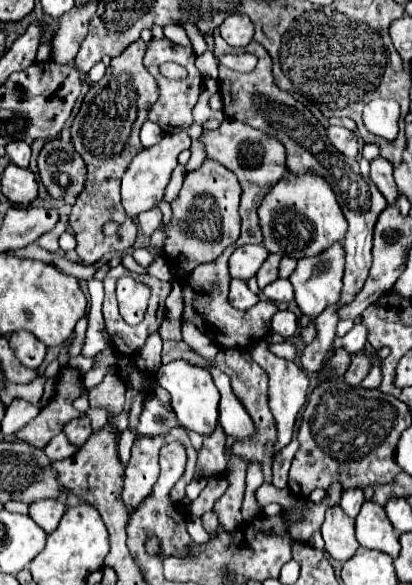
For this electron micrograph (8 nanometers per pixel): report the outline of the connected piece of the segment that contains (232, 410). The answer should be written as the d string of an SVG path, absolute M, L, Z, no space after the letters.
M209 367L209 371L211 371L213 381L221 393L219 423L223 425L225 433L233 435L237 441L249 439L251 435L255 435L255 427L253 427L249 413L243 409L241 401L229 389L229 377L225 373L221 373L217 367Z

